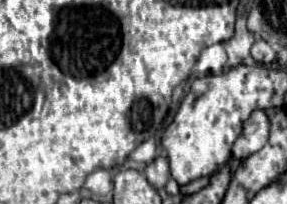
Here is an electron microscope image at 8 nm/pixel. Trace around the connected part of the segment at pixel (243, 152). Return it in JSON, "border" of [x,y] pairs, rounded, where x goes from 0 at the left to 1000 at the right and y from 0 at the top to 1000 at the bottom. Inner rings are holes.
{"border":[[[889,539],[847,608],[847,647],[812,706],[812,765],[833,784],[854,784],[882,745],[909,735],[923,716],[923,686],[937,676],[937,569],[923,539]]]}

